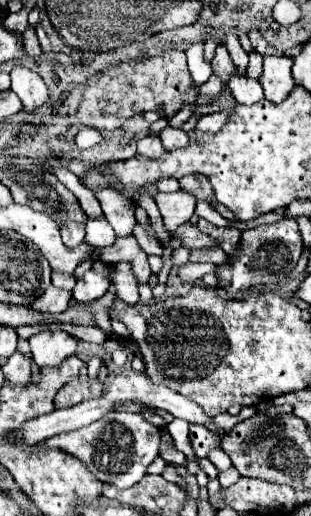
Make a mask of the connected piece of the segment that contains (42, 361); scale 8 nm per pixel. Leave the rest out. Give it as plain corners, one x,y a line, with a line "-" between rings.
40,331
32,335
30,339
30,349
36,365
40,369
52,369
60,367
60,363
76,353
78,339
68,335
66,331

